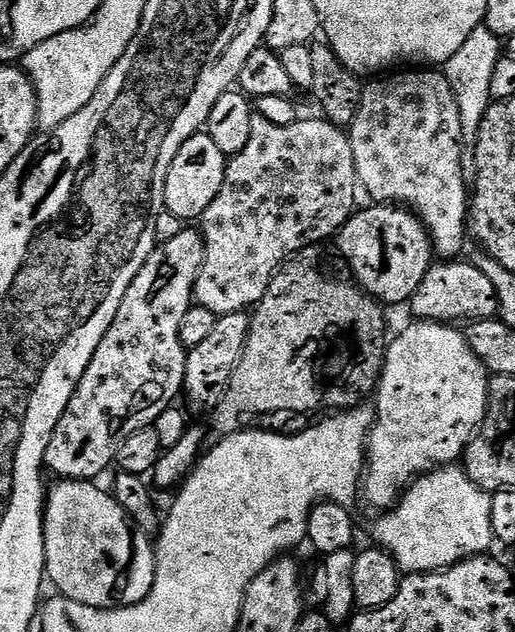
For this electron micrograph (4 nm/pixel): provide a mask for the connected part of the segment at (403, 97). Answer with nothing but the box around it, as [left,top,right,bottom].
[347,70,471,257]

